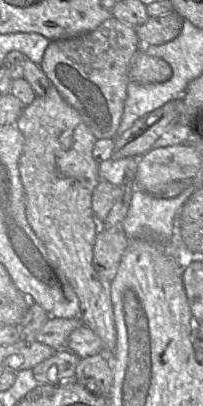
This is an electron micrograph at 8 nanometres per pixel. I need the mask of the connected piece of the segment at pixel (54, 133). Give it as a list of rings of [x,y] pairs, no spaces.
[[[51,85],[44,96],[36,96],[35,100],[28,106],[24,107],[21,115],[17,121],[17,127],[24,136],[24,147],[21,157],[19,159],[19,171],[22,185],[24,187],[25,196],[26,196],[26,217],[31,228],[38,236],[38,238],[46,246],[51,258],[57,263],[63,274],[65,275],[67,281],[73,288],[76,293],[81,309],[80,319],[84,326],[91,329],[102,341],[104,351],[107,353],[107,356],[110,356],[114,353],[116,342],[117,342],[117,333],[115,326],[115,317],[113,312],[113,305],[111,300],[111,282],[101,277],[94,268],[93,265],[93,248],[96,239],[98,230],[100,229],[99,223],[94,217],[92,210],[92,195],[94,189],[100,182],[101,178],[99,175],[99,163],[96,162],[93,158],[92,152],[94,145],[97,141],[95,136],[92,134],[90,129],[84,123],[80,114],[72,106],[70,106],[58,92],[54,85]]]

